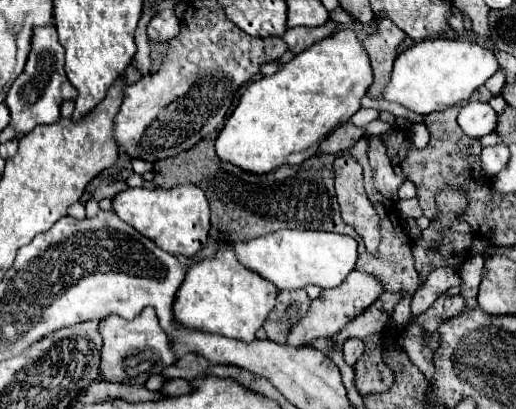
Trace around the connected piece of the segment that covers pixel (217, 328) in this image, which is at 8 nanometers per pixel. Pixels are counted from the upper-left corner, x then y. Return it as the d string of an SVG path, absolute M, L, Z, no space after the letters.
M227 247L205 261L199 261L199 265L189 265L185 281L177 291L175 317L187 329L253 341L267 313L275 307L277 293L279 289L271 281L241 265L237 255Z

